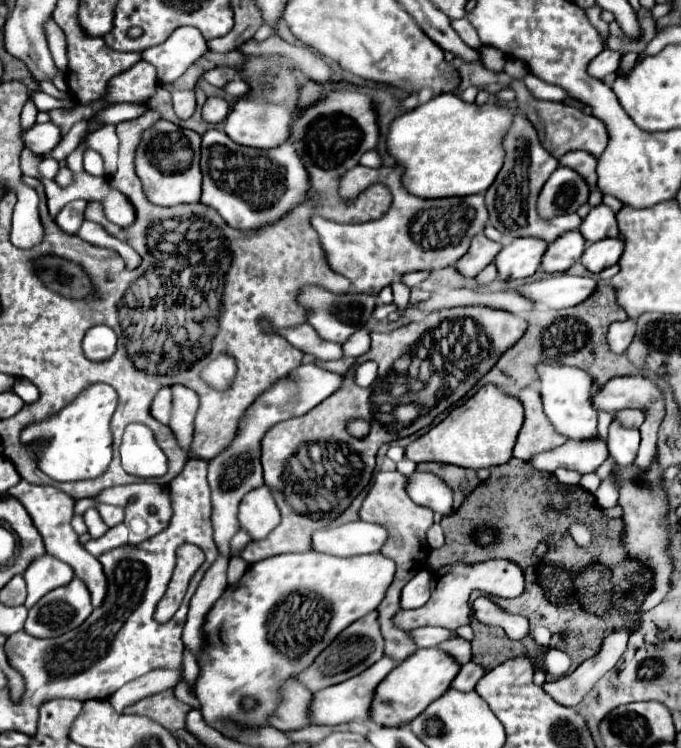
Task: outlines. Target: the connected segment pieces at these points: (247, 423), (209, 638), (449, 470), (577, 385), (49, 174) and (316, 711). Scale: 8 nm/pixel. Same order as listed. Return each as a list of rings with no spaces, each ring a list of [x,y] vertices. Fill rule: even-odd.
[[[316,364],[298,366],[288,376],[276,380],[268,390],[264,390],[244,412],[238,422],[234,440],[208,462],[208,484],[212,488],[212,526],[214,542],[224,556],[230,556],[230,538],[240,530],[238,526],[238,504],[254,488],[262,486],[262,466],[260,466],[260,442],[264,434],[278,422],[302,416],[338,390],[342,382],[340,374],[318,368]]]
[[[310,550],[302,554],[278,554],[252,564],[236,584],[226,588],[226,592],[220,596],[220,600],[214,604],[214,608],[206,616],[206,650],[200,658],[200,676],[194,686],[194,694],[198,694],[198,700],[202,704],[204,720],[216,730],[222,730],[222,722],[226,720],[232,720],[238,724],[250,724],[250,726],[268,724],[266,720],[272,714],[274,706],[278,704],[280,684],[292,678],[298,670],[304,670],[306,666],[310,666],[310,662],[346,626],[366,616],[368,612],[376,610],[376,606],[384,598],[384,592],[392,584],[392,578],[394,578],[394,562],[382,554],[336,558],[330,554],[320,554]],[[290,596],[292,596],[292,604],[302,604],[304,612],[294,612],[294,614],[286,612],[286,616],[280,618],[282,622],[282,648],[280,648],[270,638],[270,622],[274,622],[274,612],[278,606],[290,604]],[[292,622],[304,622],[306,630],[302,638],[298,638],[298,634],[296,636],[292,634],[298,628]],[[244,698],[254,698],[256,706],[252,710],[244,710],[242,708]]]
[[[438,462],[416,464],[416,472],[430,472],[434,476],[438,476],[440,480],[444,480],[454,492],[454,510],[464,502],[464,498],[474,490],[474,486],[480,484],[474,470],[448,466],[448,464],[438,464]]]
[[[538,366],[538,380],[540,380],[540,394],[544,402],[544,412],[550,418],[552,426],[558,434],[566,440],[594,440],[598,438],[598,414],[590,406],[590,390],[592,378],[584,370],[572,368],[552,368],[552,366]]]
[[[44,158],[40,164],[38,164],[38,172],[42,178],[54,178],[56,172],[58,172],[58,162],[52,160],[52,158]]]
[[[382,658],[378,660],[374,666],[370,666],[368,670],[364,670],[362,674],[342,682],[342,684],[334,684],[328,688],[322,688],[318,692],[312,694],[312,702],[310,702],[310,710],[308,710],[308,718],[310,724],[342,724],[342,722],[350,722],[354,718],[362,718],[368,720],[370,718],[370,698],[374,694],[374,686],[396,666],[394,660],[390,658]]]

